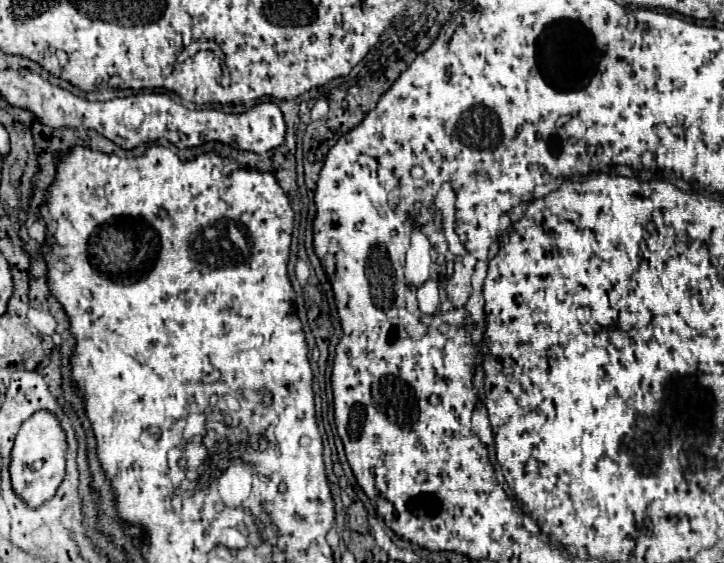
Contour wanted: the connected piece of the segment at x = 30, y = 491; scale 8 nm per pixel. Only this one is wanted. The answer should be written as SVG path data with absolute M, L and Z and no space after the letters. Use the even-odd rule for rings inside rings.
M48 410L34 412L22 426L14 442L12 462L10 462L10 478L12 488L30 508L38 508L48 502L66 474L66 432L60 424L60 418Z

